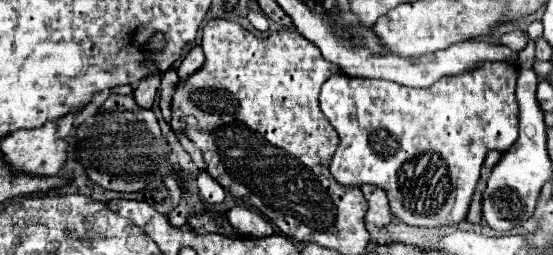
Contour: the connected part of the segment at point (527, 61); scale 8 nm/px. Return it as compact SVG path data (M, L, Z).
M524 32L524 34L525 34L525 36L527 36L527 38L529 38L529 42L528 42L527 46L521 52L518 53L520 67L525 68L525 69L532 69L535 59L536 59L536 57L535 57L535 42L530 39L530 36L527 32Z

